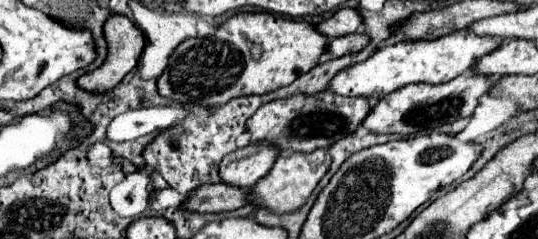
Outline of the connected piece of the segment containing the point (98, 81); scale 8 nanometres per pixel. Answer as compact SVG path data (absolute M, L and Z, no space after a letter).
M111 16L111 20L107 20L105 40L109 54L103 66L79 78L79 86L89 92L113 90L129 72L135 70L145 48L143 32L125 16Z

